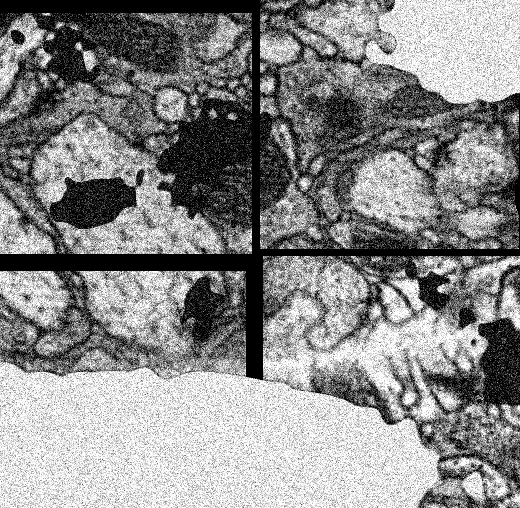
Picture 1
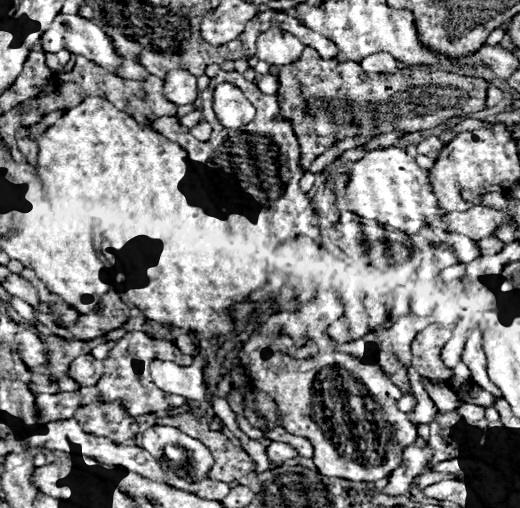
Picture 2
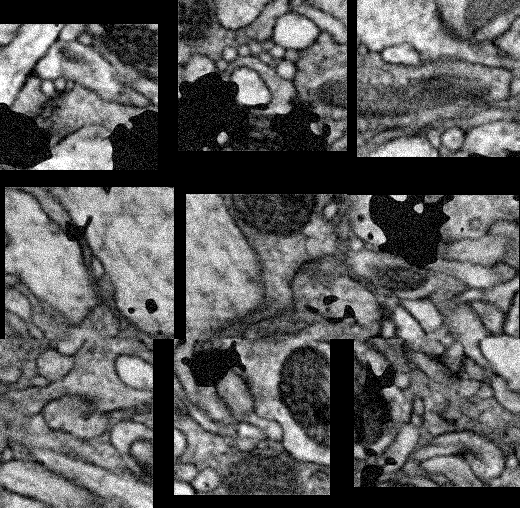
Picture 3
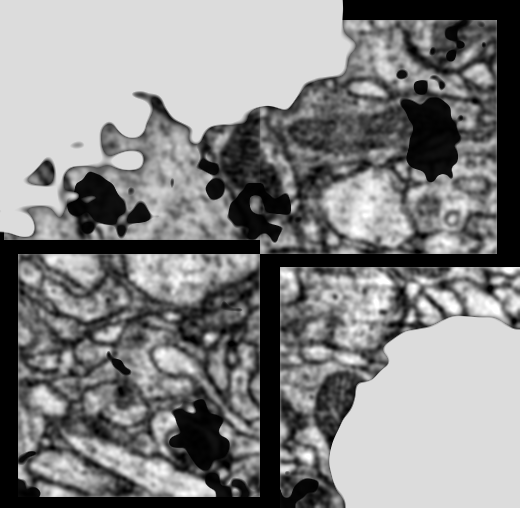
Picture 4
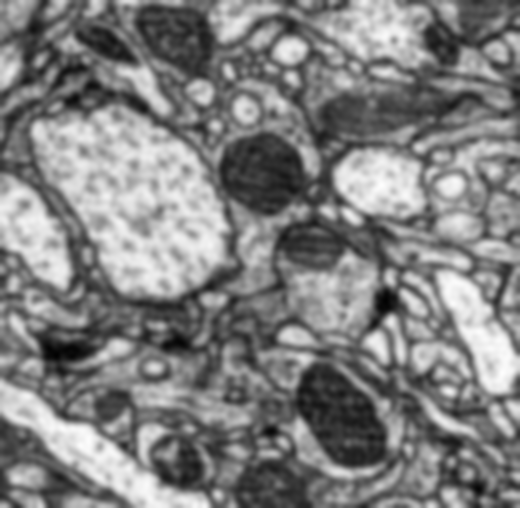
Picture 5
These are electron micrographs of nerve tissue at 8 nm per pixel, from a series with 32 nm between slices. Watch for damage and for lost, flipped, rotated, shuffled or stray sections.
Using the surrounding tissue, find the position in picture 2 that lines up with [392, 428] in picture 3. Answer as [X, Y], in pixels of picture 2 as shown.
[398, 452]

